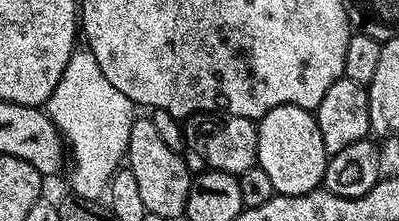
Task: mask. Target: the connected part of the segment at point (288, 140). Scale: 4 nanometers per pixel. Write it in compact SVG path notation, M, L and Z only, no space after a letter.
M292 104L269 110L258 121L259 159L258 167L269 174L276 193L280 196L300 196L316 191L323 183L329 154L325 150L325 138L321 138L318 119L308 109Z

